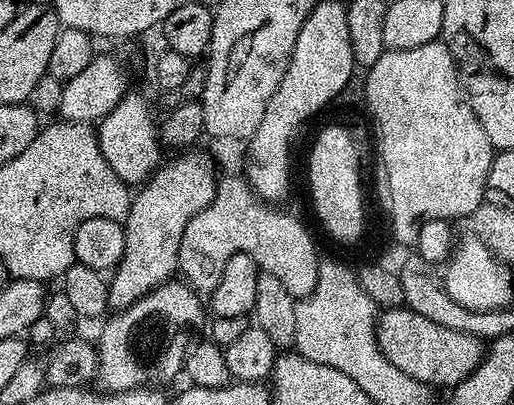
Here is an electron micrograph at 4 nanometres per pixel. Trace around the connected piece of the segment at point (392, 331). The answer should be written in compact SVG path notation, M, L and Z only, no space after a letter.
M400 307L397 309L385 309L378 314L376 327L377 343L389 363L393 363L398 370L409 375L409 379L419 380L425 386L447 385L453 387L461 383L483 362L485 345L480 338L465 331L454 330L453 327L445 327L441 323L433 323L433 319L425 319L425 315L417 315L417 311Z

